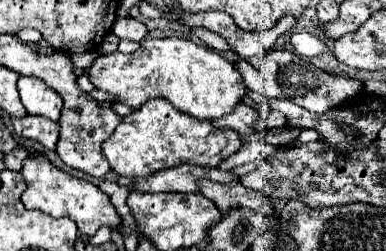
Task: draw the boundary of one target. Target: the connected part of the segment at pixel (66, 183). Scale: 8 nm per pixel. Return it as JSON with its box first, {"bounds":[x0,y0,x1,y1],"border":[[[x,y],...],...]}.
{"bounds":[21,153,121,235],"border":[[[33,153],[23,161],[23,169],[21,169],[27,189],[21,195],[21,203],[25,205],[25,209],[39,209],[47,215],[53,217],[69,217],[77,223],[79,231],[85,235],[95,235],[95,231],[101,225],[107,225],[111,229],[117,229],[121,225],[121,217],[115,211],[109,195],[105,195],[97,185],[89,183],[87,179],[77,179],[61,169],[57,169],[55,165],[51,165],[51,161],[43,155],[43,153]]]}

